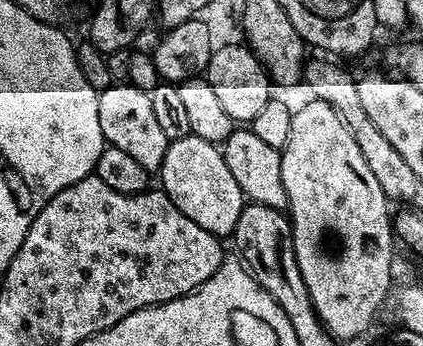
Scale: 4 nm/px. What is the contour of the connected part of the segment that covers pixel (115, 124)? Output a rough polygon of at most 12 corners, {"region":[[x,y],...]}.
{"region":[[128,81],[98,92],[100,133],[149,173],[168,141],[149,91]]}

